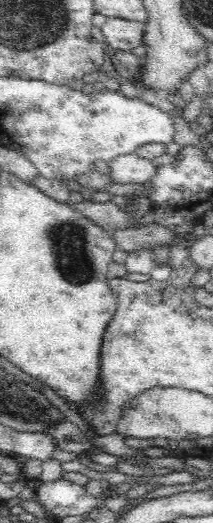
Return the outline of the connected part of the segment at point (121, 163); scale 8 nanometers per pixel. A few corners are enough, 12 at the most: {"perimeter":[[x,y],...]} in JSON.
{"perimeter":[[135,153],[109,163],[118,184],[145,184],[159,167]]}

